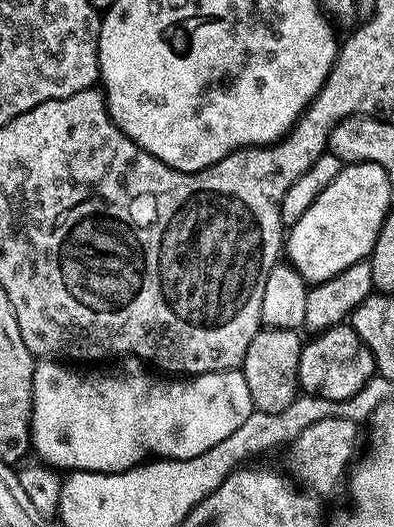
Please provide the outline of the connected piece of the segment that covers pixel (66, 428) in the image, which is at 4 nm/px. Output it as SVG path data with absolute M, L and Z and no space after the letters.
M55 359L37 362L32 378L32 447L47 466L65 467L68 473L129 471L153 457L198 457L198 453L214 449L218 441L226 441L254 410L243 370L172 378L153 373L147 366L136 366L140 367L132 367L129 371L79 371L76 368L79 366Z

